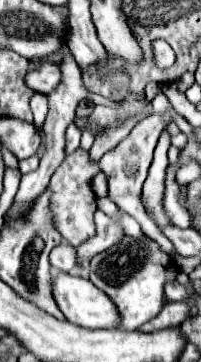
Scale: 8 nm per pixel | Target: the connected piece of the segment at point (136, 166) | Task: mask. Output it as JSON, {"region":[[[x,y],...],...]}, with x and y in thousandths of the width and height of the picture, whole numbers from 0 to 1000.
{"region":[[[846,309],[816,315],[746,315],[726,320],[697,343],[667,348],[667,359],[557,414],[537,414],[507,436],[498,436],[498,464],[507,475],[537,486],[537,547],[557,558],[577,558],[617,586],[637,586],[647,597],[667,597],[687,608],[687,619],[706,624],[706,641],[756,657],[766,669],[786,669],[806,680],[816,696],[856,696],[866,702],[866,680],[856,669],[786,635],[786,624],[726,597],[726,580],[706,569],[706,508],[736,486],[736,464],[756,448],[756,420],[776,409],[776,392],[806,370],[806,359],[836,348],[836,337],[856,331]]]}

